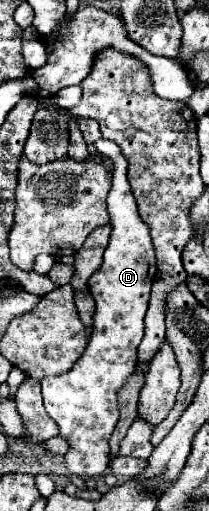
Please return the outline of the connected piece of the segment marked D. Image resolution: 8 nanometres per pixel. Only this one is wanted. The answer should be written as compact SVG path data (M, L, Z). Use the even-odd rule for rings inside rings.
M99 138L95 142L97 152L107 156L115 170L113 170L113 190L109 190L107 196L107 212L109 212L109 224L111 224L111 238L109 246L105 248L105 258L101 268L89 278L87 288L95 300L95 314L93 314L93 332L87 342L87 348L83 356L75 362L71 372L61 376L47 376L43 380L43 402L47 414L57 422L61 436L71 442L71 450L65 454L65 466L73 474L87 474L97 476L103 474L109 460L109 438L115 430L115 424L119 422L119 410L117 410L117 390L127 382L127 376L131 376L131 368L137 366L137 346L143 336L143 318L147 312L147 298L151 294L151 284L155 280L155 256L153 256L153 244L149 236L149 226L141 220L137 212L137 204L131 192L131 186L127 182L127 160L117 144L111 144L109 140Z

